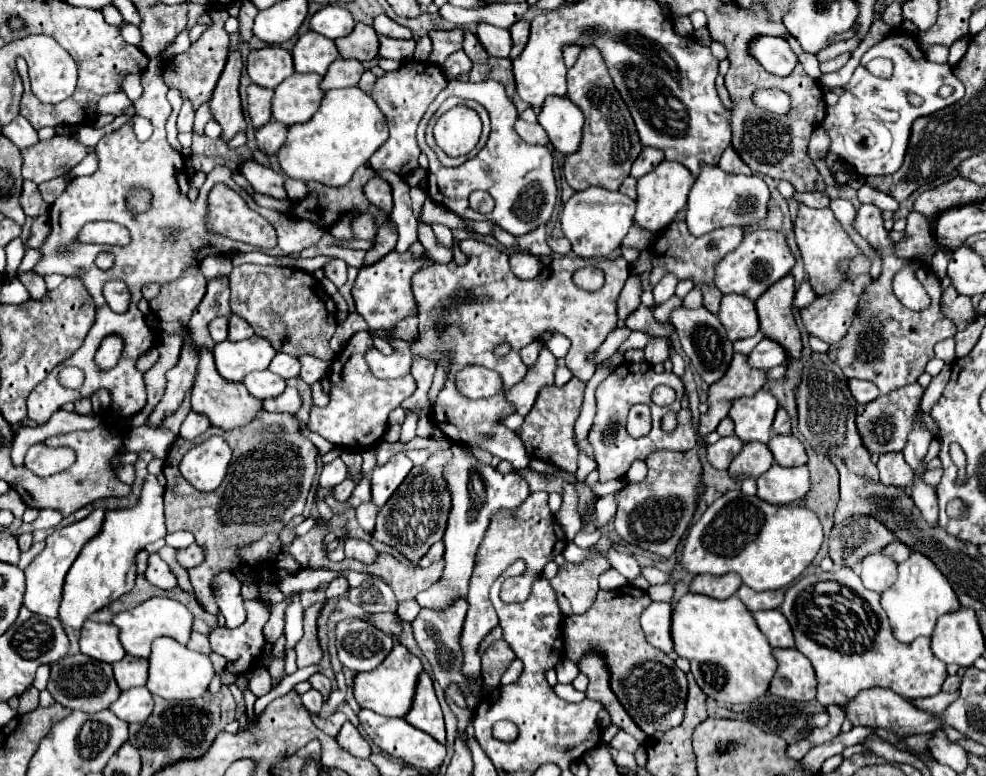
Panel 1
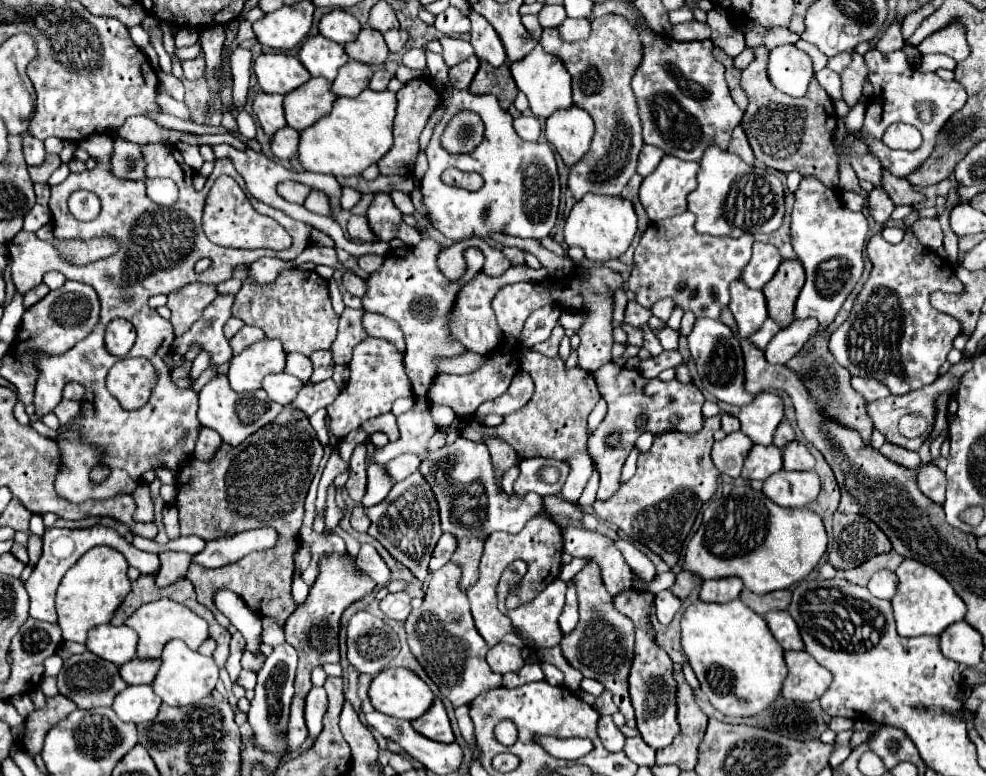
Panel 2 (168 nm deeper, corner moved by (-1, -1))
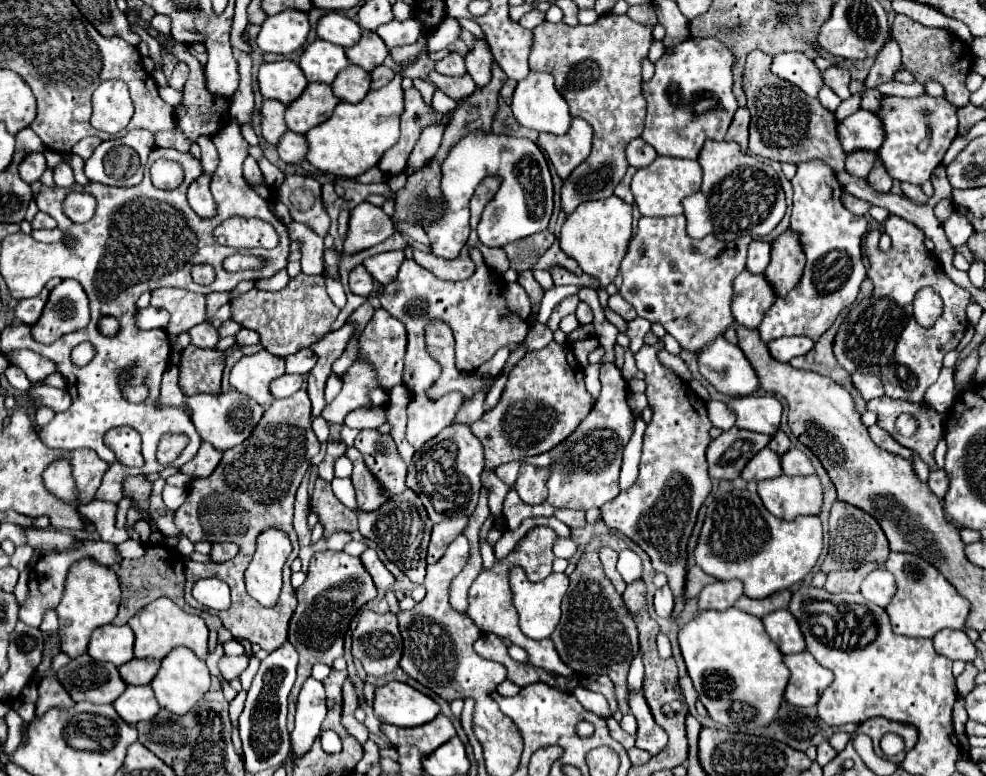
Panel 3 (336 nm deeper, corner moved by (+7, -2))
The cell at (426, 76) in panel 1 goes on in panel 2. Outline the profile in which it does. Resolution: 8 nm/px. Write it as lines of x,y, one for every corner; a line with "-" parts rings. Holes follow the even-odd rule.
414,79
410,83
406,83
398,93
398,111
396,111
396,121
394,121
394,147
388,151
388,157
384,157
384,161
380,161
380,173
382,175
404,175
410,177
414,173
414,161
418,155
418,139
420,133
426,125
426,121
430,119
430,115
434,113
434,109
440,103
440,95
432,89
432,85
424,79

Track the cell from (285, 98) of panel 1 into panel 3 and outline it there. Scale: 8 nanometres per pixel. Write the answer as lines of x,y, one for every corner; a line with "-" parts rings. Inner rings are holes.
312,82
306,86
304,94
286,106
288,130
306,134
310,128
322,124
330,118
334,106
340,100
332,94
332,88
322,82

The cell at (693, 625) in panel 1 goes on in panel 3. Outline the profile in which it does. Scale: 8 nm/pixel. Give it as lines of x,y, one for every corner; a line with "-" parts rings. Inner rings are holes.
738,608
722,612
702,610
680,628
678,642
698,698
712,720
740,732
766,726
774,720
790,672
782,664
782,654
766,634
760,618

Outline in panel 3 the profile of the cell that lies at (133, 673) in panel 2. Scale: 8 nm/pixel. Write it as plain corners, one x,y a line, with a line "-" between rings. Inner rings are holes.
132,658
130,662
122,664
118,670
120,670
120,676
124,678
126,684
150,684
154,674
158,672
158,668
160,668
158,660

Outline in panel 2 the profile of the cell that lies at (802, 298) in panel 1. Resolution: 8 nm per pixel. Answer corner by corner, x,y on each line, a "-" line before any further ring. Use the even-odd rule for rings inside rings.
794,321
782,329
766,347
768,363
788,363
818,331
818,321

